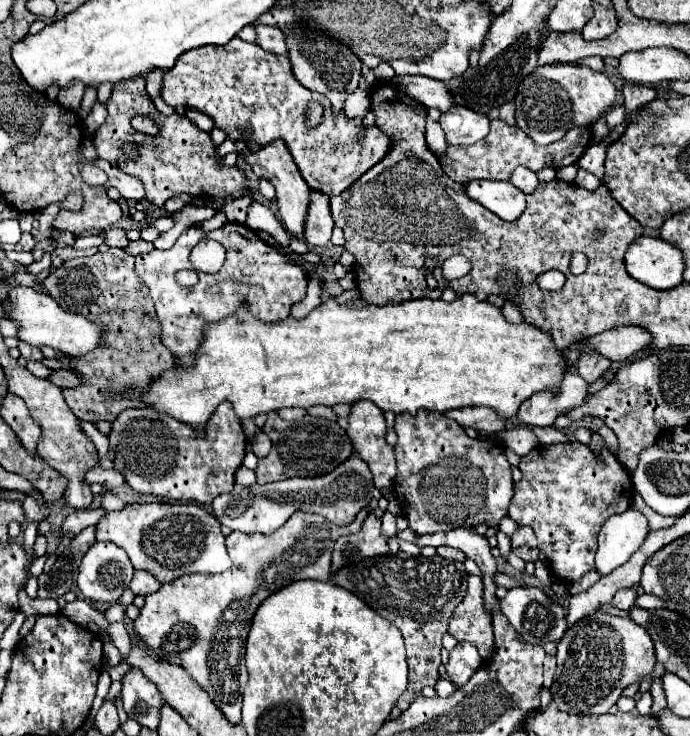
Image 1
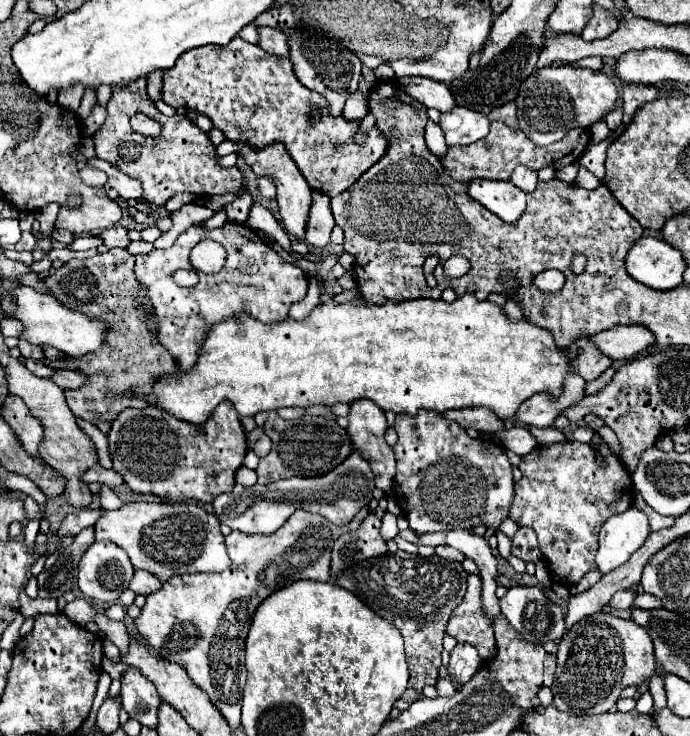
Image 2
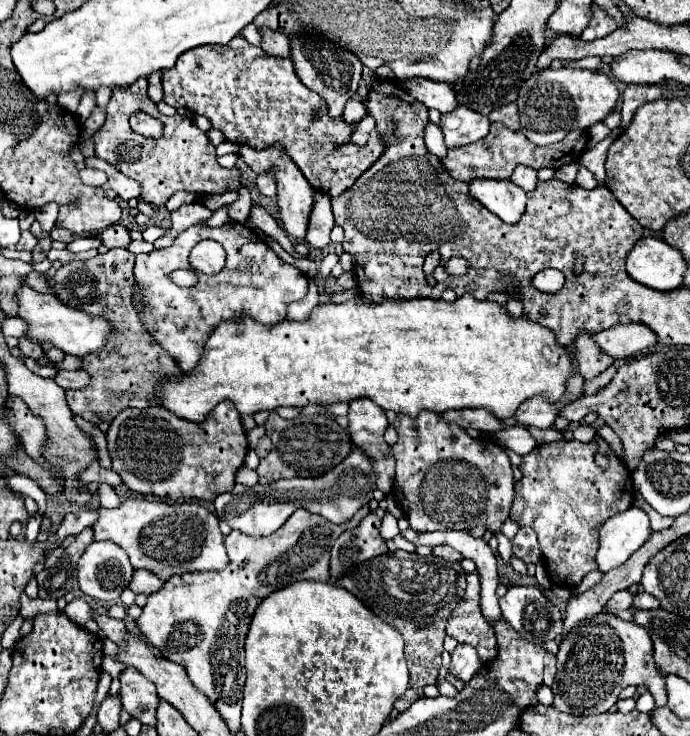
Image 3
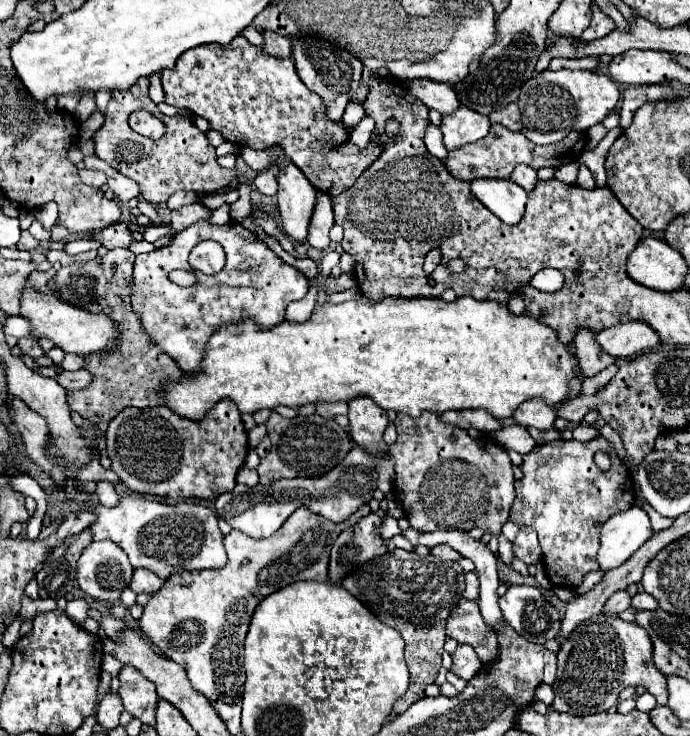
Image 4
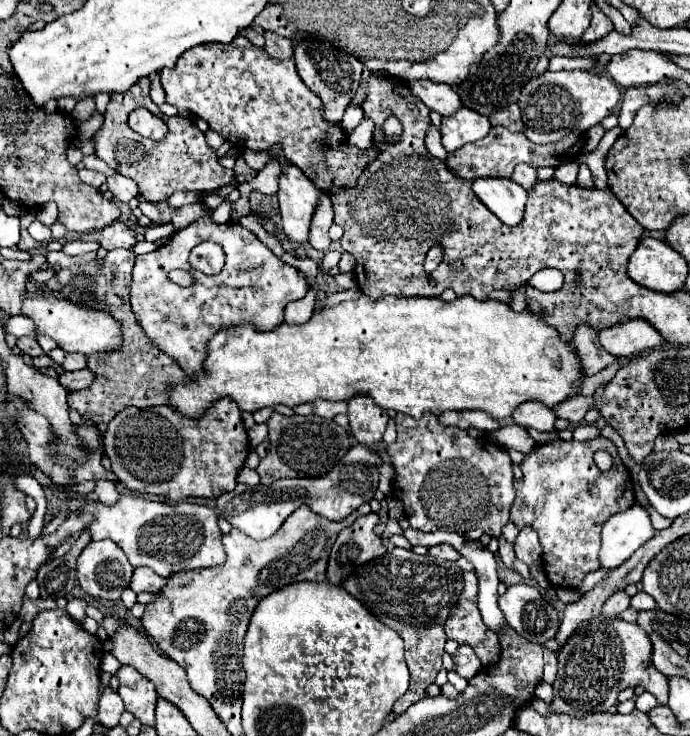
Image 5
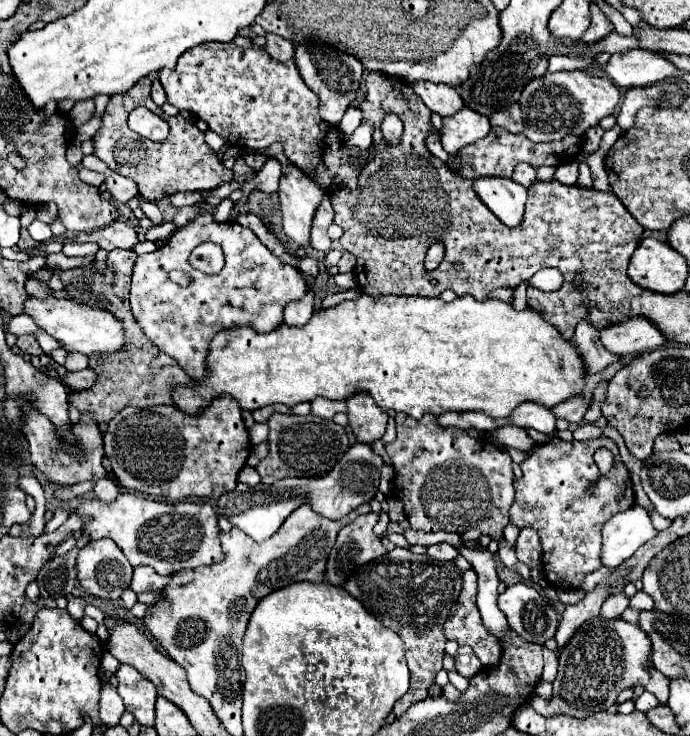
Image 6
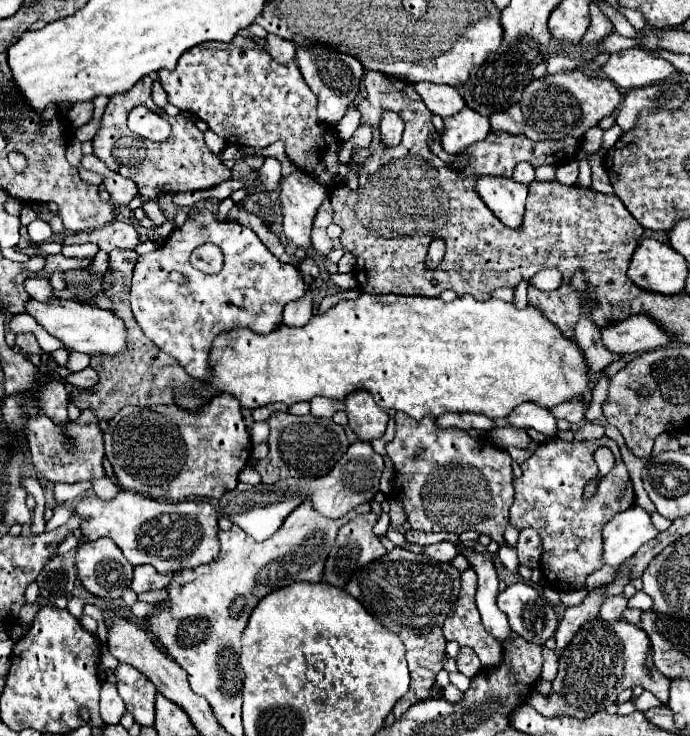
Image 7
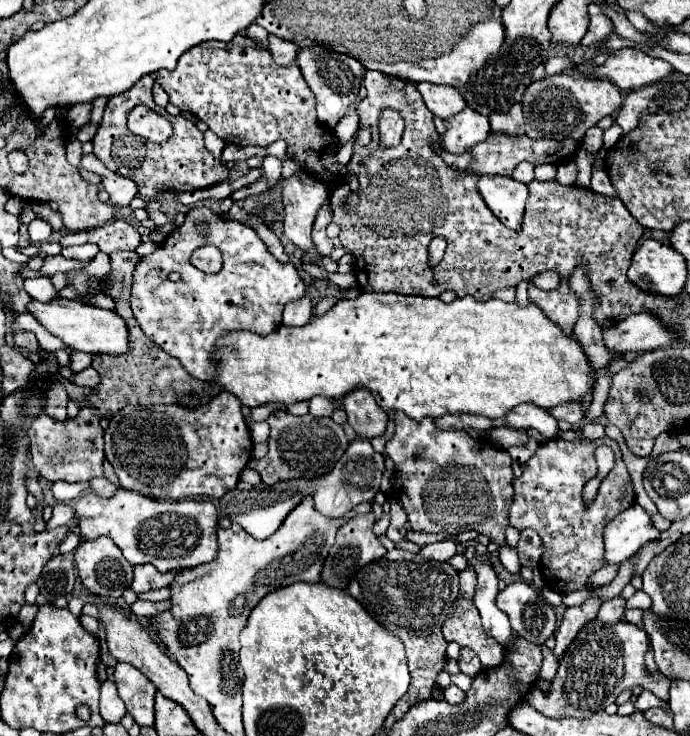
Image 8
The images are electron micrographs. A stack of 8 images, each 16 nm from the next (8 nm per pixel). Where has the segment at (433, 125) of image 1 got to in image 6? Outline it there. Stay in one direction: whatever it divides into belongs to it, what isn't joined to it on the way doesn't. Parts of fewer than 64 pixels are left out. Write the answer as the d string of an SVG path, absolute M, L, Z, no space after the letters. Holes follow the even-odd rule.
M433 127L426 140L427 147L434 156L440 158L443 162L447 163L451 155L443 149L440 138L440 132Z

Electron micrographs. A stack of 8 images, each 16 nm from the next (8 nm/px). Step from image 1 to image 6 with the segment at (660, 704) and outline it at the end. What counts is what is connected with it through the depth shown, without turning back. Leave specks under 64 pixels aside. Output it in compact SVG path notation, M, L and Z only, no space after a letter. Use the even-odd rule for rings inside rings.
M596 616L584 622L570 642L560 650L560 680L554 680L554 698L548 704L532 704L532 708L544 716L568 714L582 718L586 712L602 712L616 704L622 690L630 686L642 686L652 692L660 704L668 700L668 678L650 666L652 644L648 634L638 626L624 622L622 618L604 620ZM570 666L576 666L572 670Z

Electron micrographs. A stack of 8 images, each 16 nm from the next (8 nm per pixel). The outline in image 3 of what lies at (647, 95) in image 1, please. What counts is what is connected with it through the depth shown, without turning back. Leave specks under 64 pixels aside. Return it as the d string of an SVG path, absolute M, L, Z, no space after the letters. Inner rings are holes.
M626 86L622 92L622 126L628 128L628 124L632 122L636 110L646 104L646 102L654 102L658 98L672 98L672 88L666 86Z

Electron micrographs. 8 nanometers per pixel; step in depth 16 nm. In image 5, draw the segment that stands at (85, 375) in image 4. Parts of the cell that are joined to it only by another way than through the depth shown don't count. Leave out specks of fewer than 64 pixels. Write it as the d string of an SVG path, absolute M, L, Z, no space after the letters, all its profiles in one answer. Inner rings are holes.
M76 370L76 372L62 372L58 376L58 382L66 388L66 390L84 390L92 384L94 374L90 370Z

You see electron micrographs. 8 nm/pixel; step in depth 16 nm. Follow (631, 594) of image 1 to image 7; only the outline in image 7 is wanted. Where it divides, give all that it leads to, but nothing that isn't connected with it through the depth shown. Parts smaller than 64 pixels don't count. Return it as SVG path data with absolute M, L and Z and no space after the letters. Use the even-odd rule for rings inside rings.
M618 594L618 596L610 596L604 600L602 608L600 608L600 618L606 620L606 622L614 622L614 620L620 620L622 618L622 612L626 610L628 606L628 598L624 594Z

